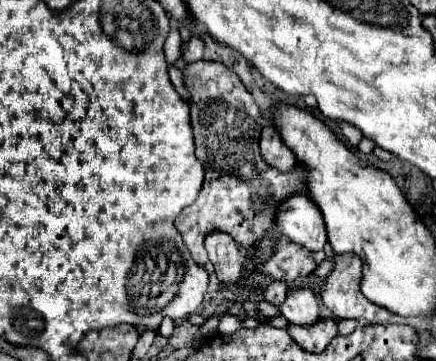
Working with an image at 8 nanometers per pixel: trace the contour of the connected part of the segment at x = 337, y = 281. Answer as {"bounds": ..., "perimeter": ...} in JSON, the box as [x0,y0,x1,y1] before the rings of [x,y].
{"bounds":[320,255,390,323],"perimeter":[[[334,255],[334,269],[326,277],[320,289],[320,297],[324,305],[334,313],[338,319],[364,319],[366,323],[386,323],[390,319],[390,311],[372,305],[360,291],[362,281],[362,259],[358,255]]]}

